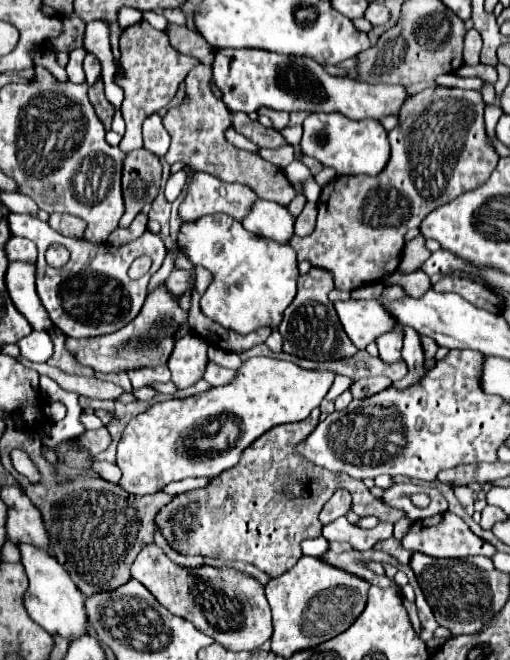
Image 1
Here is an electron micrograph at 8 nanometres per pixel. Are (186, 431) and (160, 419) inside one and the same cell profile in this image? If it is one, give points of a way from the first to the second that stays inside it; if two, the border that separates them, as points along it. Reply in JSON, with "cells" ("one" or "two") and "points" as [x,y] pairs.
{"cells":"one","points":[[173,424]]}

